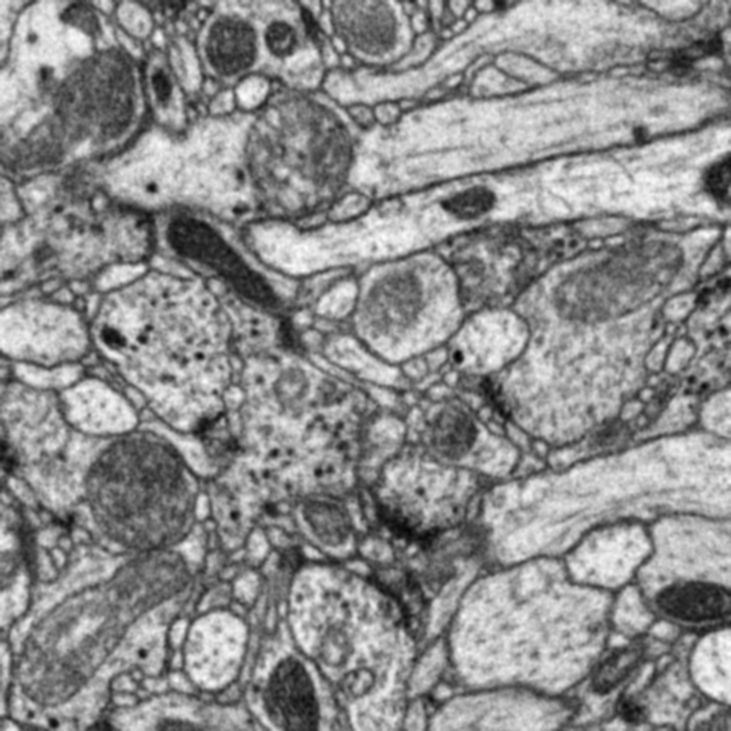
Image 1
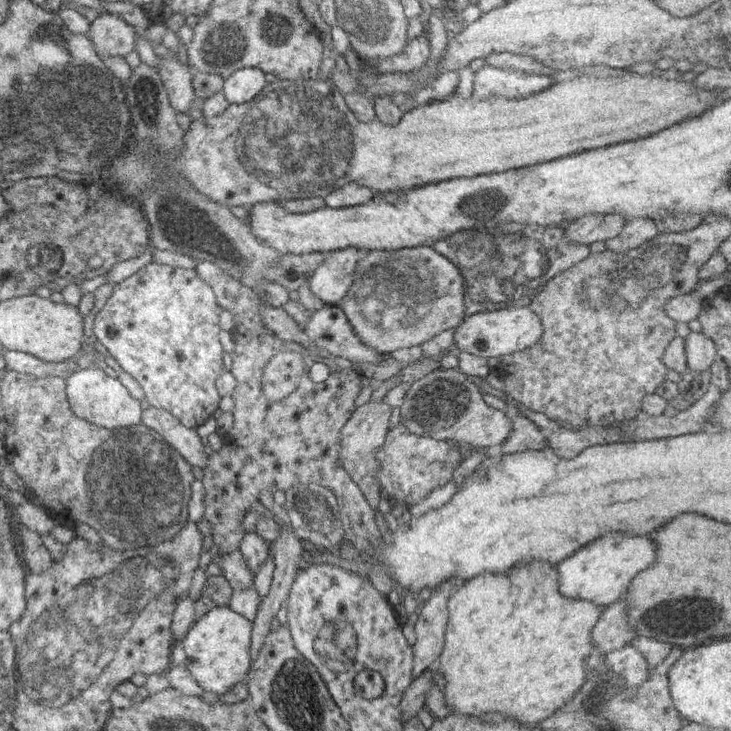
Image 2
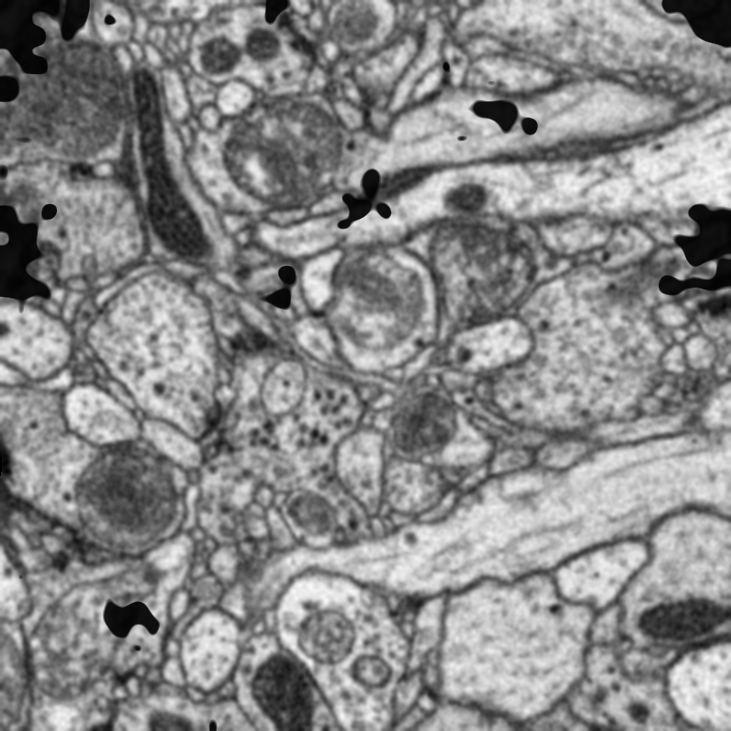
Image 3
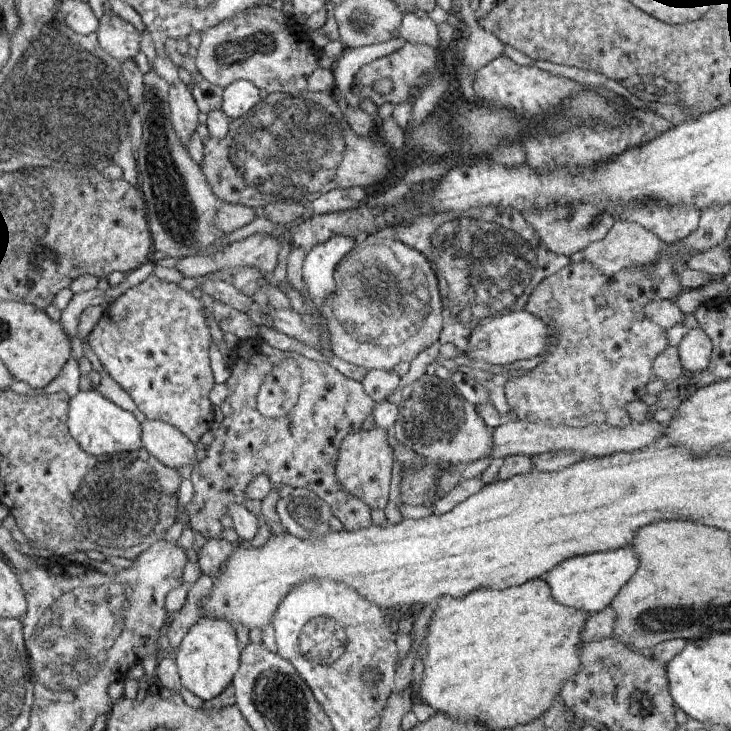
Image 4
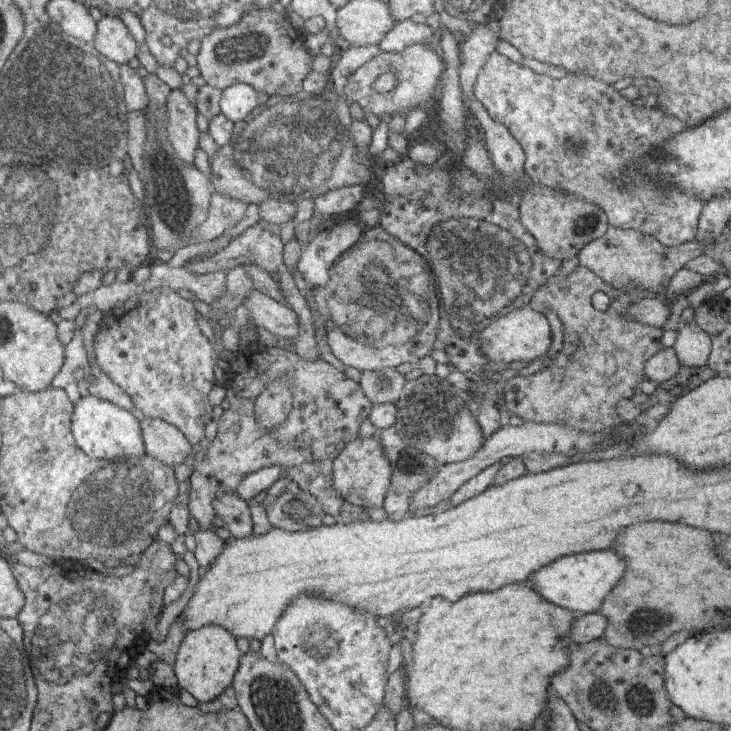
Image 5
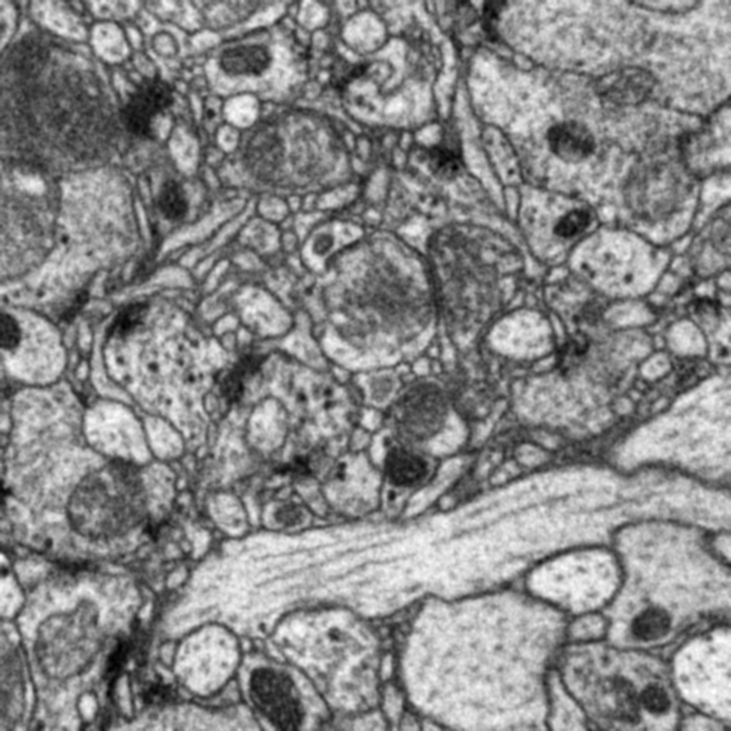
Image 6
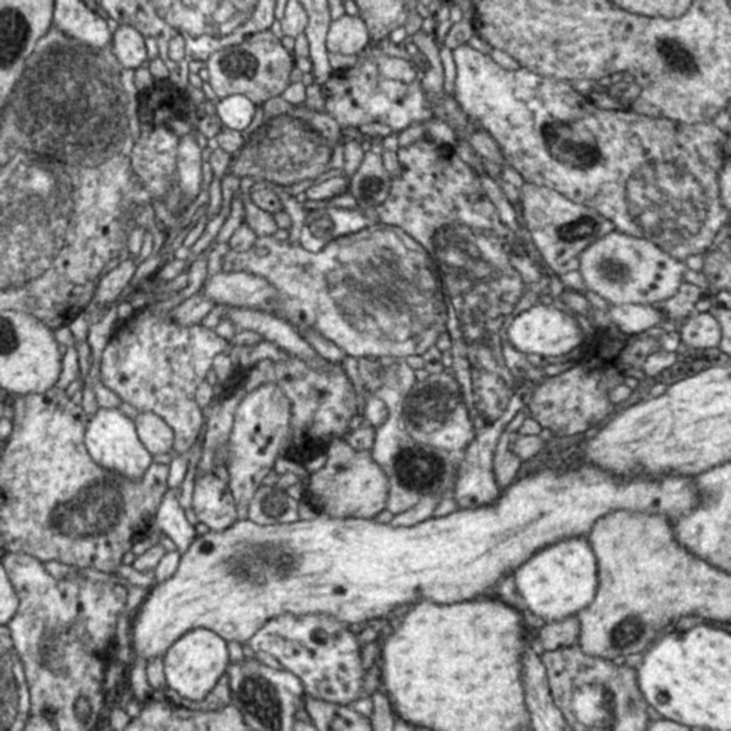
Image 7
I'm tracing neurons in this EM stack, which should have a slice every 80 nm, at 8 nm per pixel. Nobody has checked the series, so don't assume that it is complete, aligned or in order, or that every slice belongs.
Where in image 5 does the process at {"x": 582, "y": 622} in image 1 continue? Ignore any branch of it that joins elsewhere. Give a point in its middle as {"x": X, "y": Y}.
{"x": 483, "y": 665}

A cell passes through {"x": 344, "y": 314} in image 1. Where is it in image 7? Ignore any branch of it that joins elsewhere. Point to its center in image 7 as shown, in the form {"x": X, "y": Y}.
{"x": 324, "y": 225}

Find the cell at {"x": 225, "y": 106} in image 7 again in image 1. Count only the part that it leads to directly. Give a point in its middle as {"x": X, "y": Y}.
{"x": 252, "y": 93}

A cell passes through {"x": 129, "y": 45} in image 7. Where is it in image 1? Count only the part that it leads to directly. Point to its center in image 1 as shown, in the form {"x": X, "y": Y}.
{"x": 136, "y": 19}

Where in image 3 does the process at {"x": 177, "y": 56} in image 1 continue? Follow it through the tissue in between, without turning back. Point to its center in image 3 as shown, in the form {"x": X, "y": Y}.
{"x": 180, "y": 107}

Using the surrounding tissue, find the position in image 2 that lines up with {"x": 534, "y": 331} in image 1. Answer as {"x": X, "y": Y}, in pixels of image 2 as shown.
{"x": 542, "y": 326}

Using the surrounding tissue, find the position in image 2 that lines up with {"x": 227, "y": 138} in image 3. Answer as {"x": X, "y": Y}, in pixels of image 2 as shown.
{"x": 234, "y": 128}

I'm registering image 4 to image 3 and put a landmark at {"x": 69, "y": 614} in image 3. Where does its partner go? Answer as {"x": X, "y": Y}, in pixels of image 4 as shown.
{"x": 67, "y": 614}

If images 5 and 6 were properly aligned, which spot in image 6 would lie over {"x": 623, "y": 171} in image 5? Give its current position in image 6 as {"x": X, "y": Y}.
{"x": 617, "y": 165}

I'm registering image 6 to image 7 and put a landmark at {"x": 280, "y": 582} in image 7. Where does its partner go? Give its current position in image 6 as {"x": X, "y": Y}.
{"x": 292, "y": 586}

